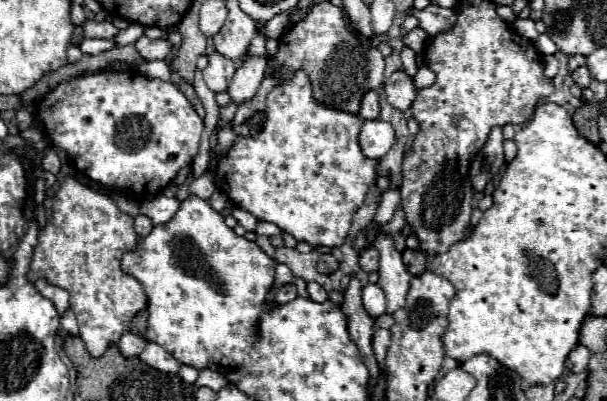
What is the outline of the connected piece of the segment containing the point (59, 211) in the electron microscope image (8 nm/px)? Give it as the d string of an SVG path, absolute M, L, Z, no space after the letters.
M64 178L52 206L52 218L42 226L28 270L34 284L46 280L68 290L70 308L80 326L80 338L92 358L100 358L108 346L116 344L128 330L134 316L146 306L140 282L120 268L122 254L138 246L134 218L120 212L106 194L82 186L74 178Z

